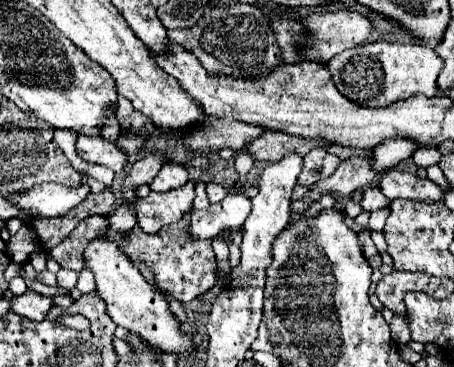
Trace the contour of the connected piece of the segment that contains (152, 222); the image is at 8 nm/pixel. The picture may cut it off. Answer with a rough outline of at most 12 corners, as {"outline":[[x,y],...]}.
{"outline":[[196,182],[136,200],[138,226],[154,234],[192,208]]}

